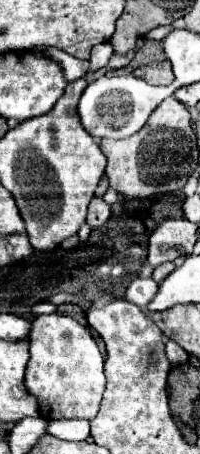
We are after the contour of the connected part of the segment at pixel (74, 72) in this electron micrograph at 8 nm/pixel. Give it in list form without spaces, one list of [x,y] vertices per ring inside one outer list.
[[[35,48],[33,52],[45,54],[45,56],[49,54],[49,56],[57,58],[57,62],[59,62],[59,64],[63,66],[63,70],[65,70],[65,78],[67,78],[68,82],[82,78],[89,72],[89,60],[77,60],[77,58],[65,54],[65,52],[61,52],[61,50],[57,50],[57,48]]]

